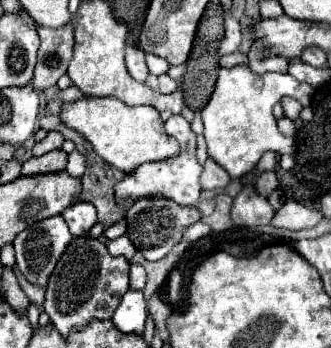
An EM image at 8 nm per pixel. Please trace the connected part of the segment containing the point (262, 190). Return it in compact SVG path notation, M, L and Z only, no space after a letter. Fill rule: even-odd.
M266 171L256 181L255 187L261 196L268 198L269 194L278 187L278 179L276 172Z

